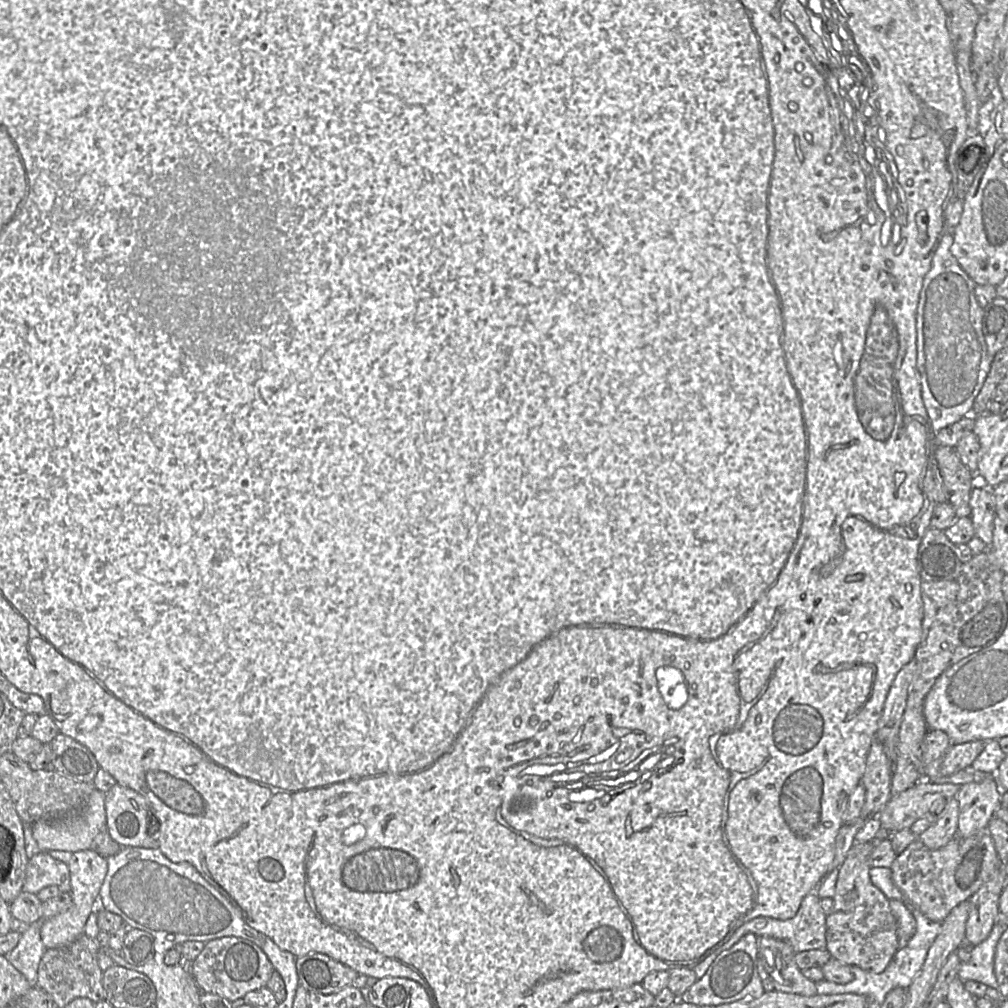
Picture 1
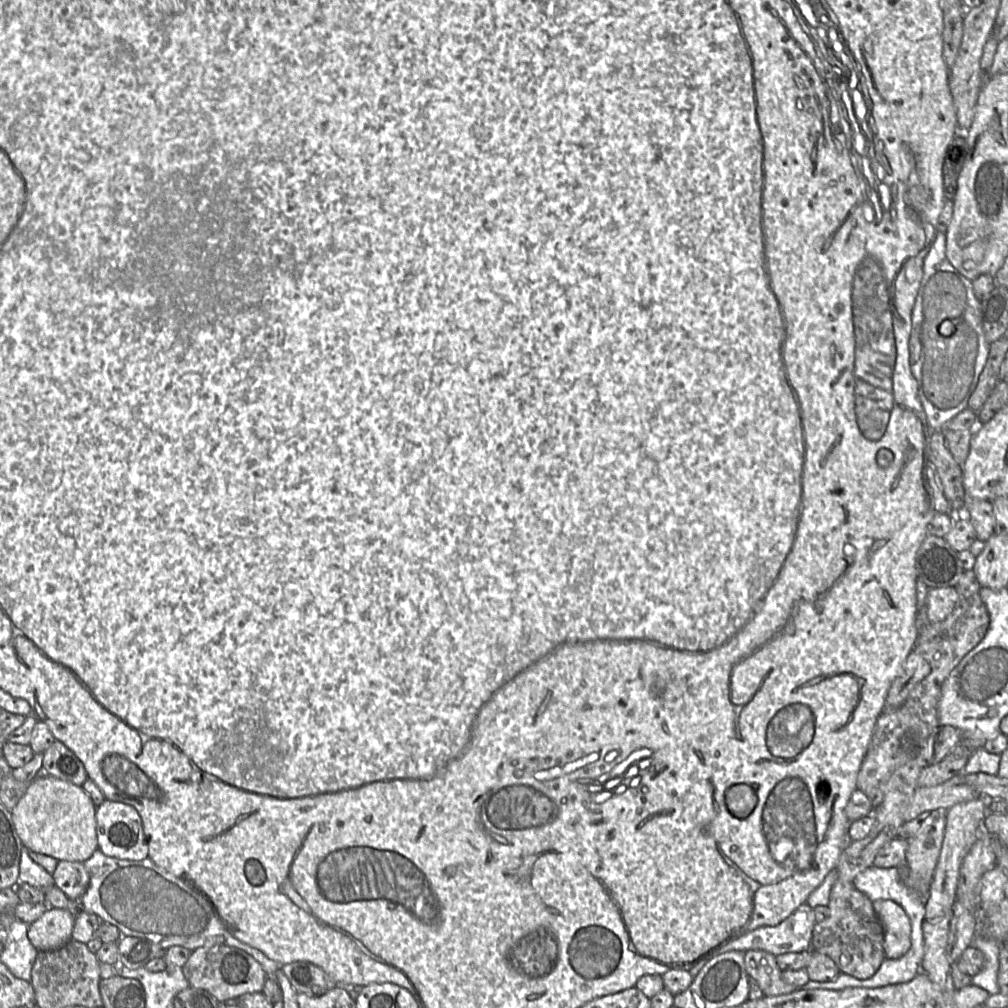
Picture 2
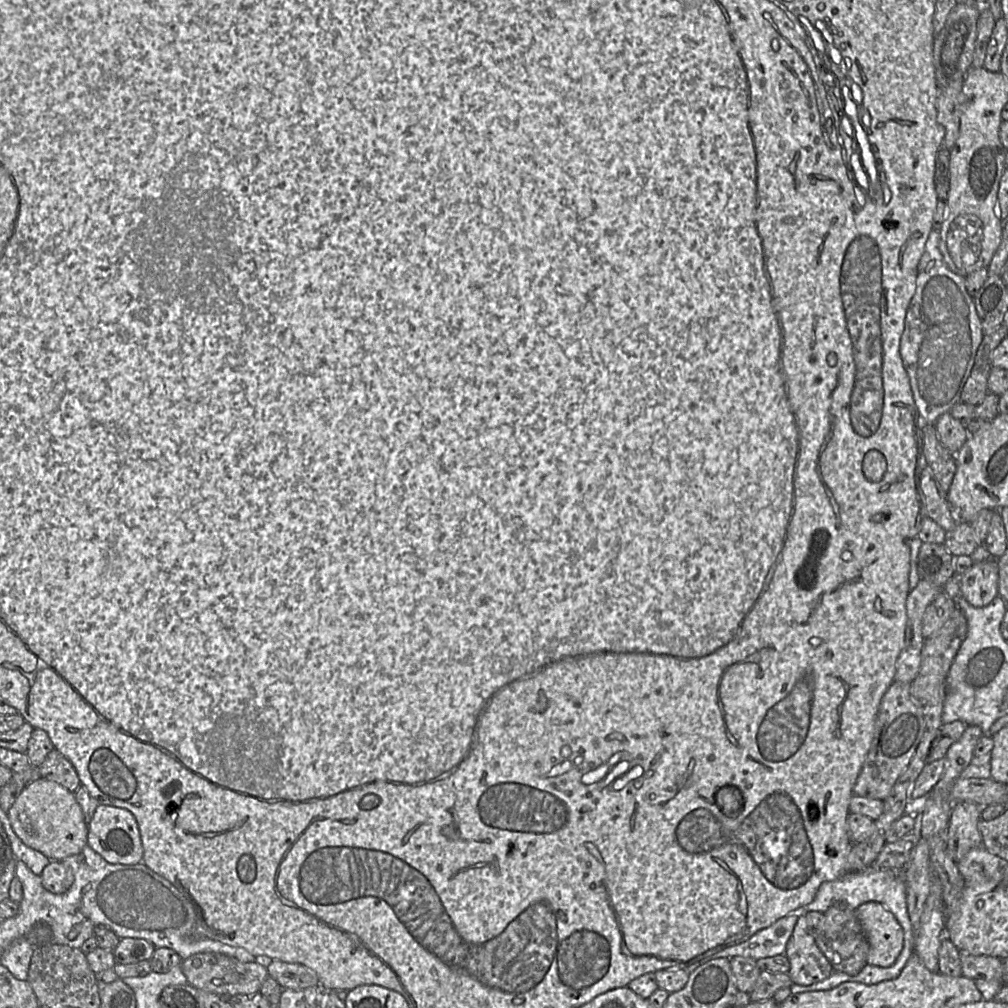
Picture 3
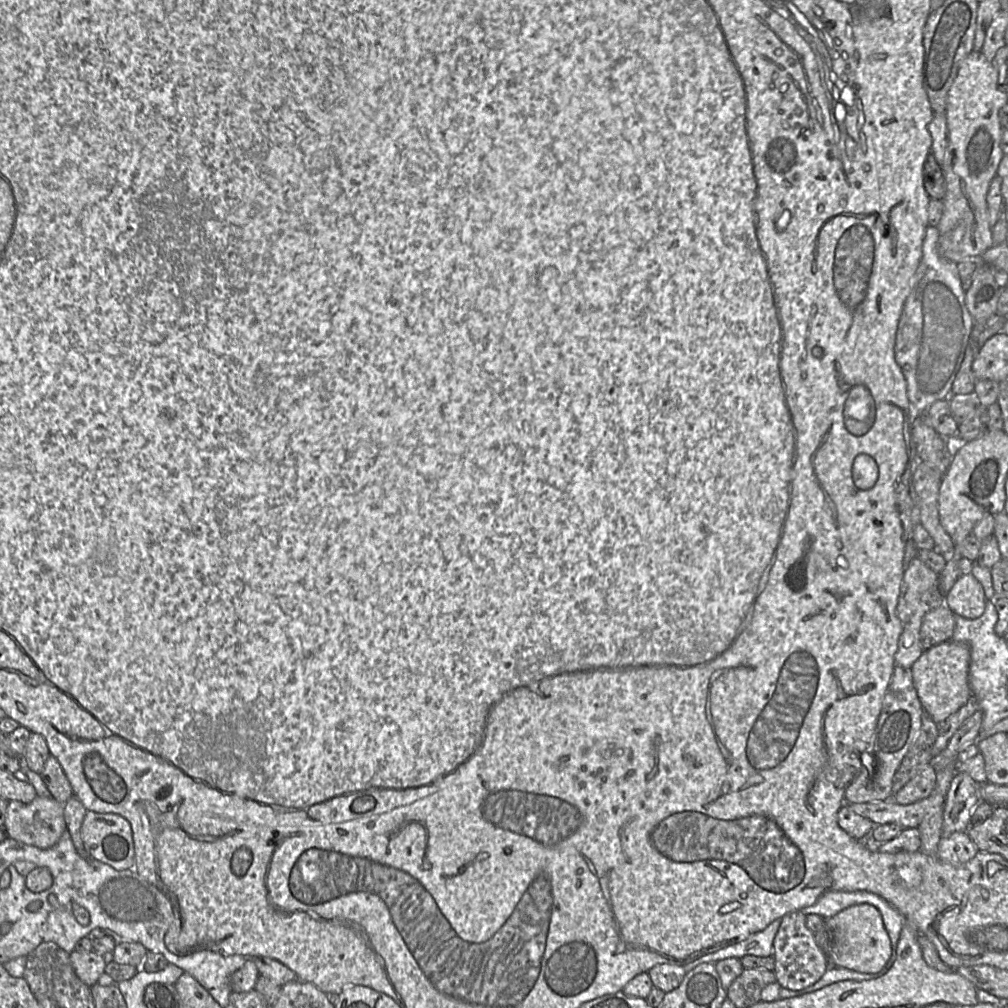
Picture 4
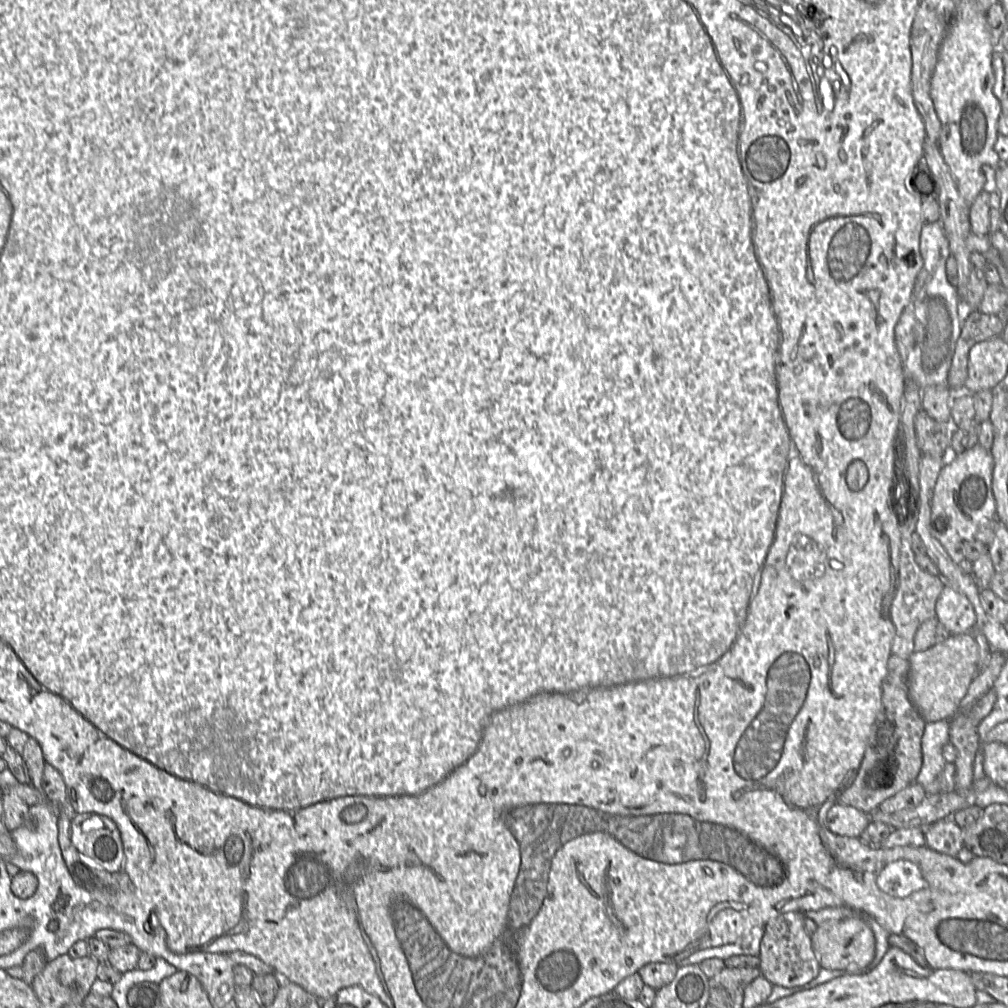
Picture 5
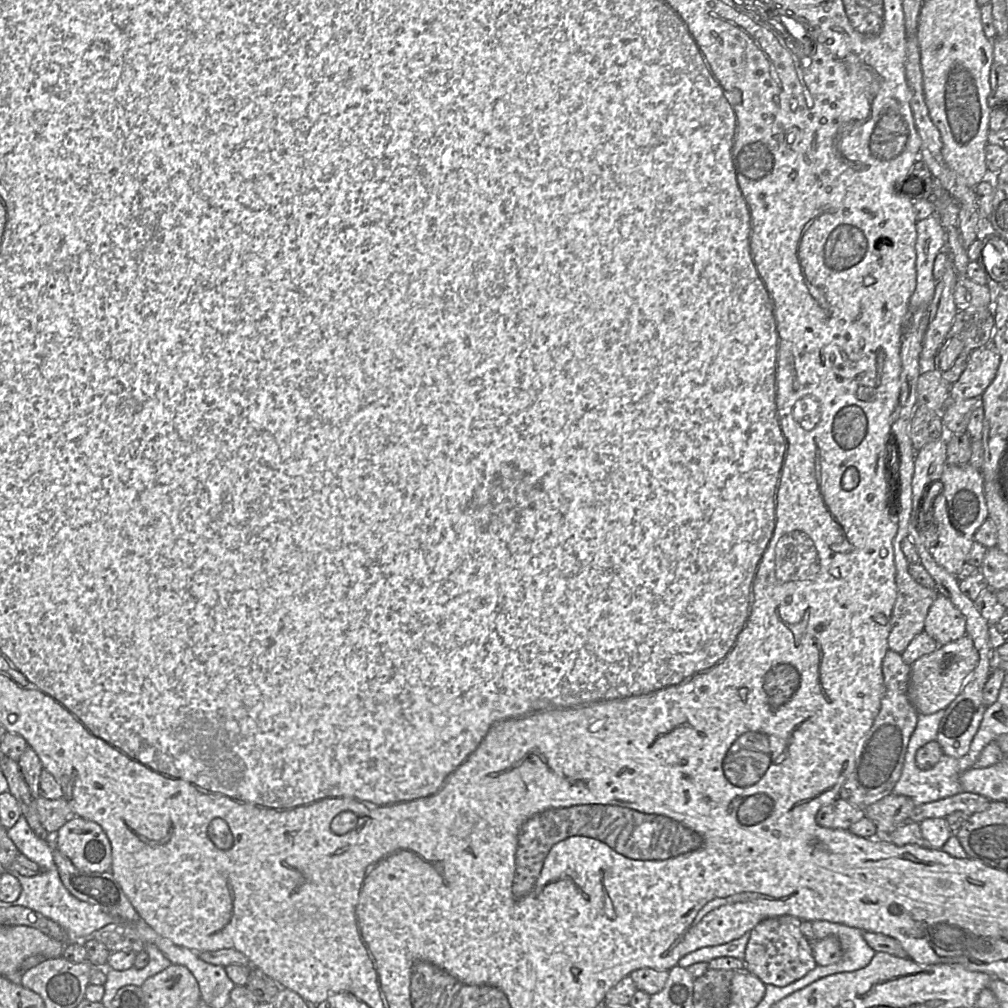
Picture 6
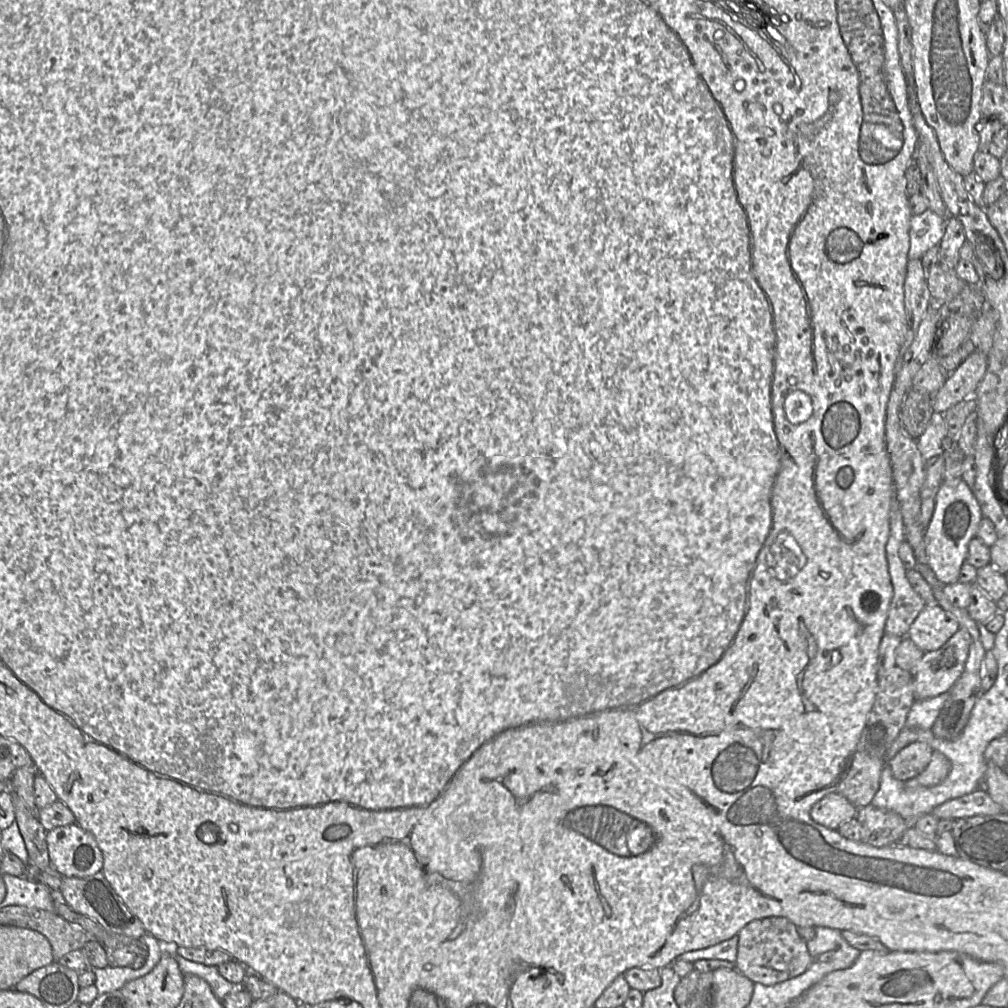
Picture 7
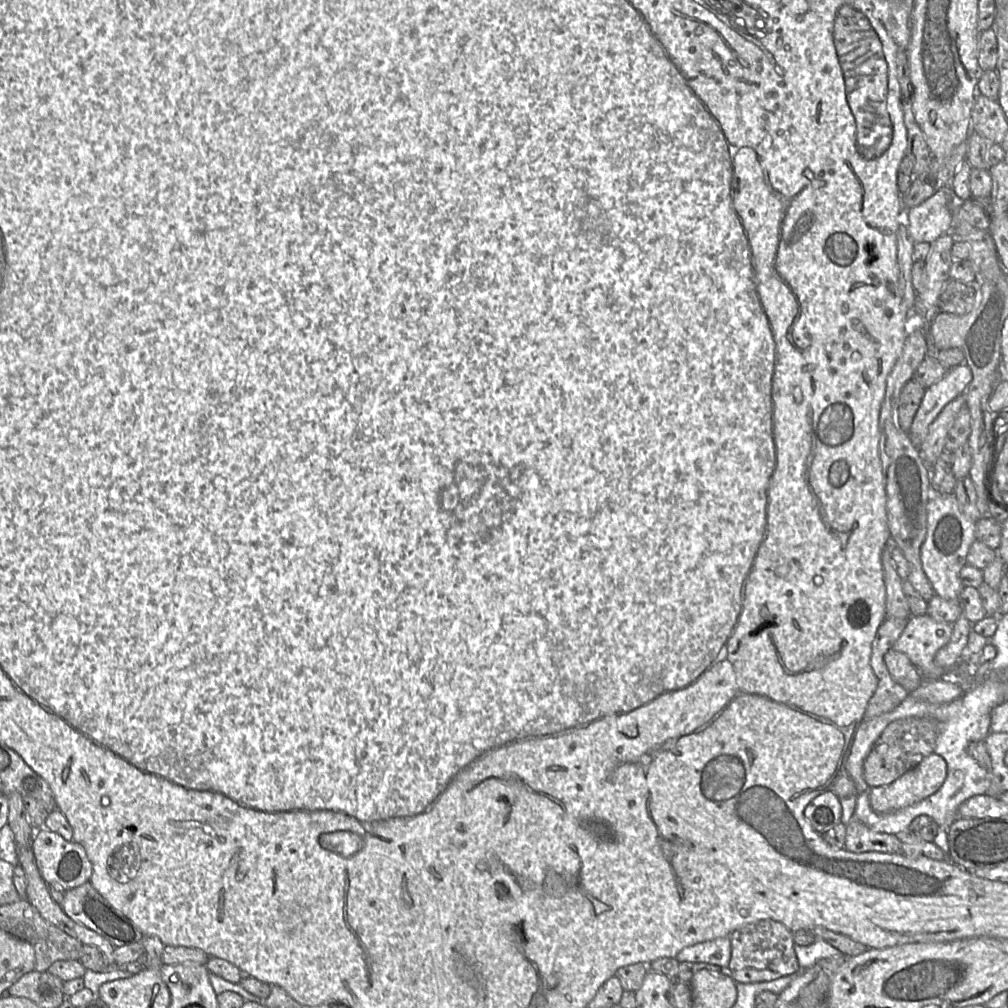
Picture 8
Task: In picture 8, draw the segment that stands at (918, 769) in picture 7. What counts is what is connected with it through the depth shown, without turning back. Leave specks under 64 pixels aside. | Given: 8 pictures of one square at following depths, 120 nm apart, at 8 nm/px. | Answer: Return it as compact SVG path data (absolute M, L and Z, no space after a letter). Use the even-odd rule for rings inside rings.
M909 717L891 722L882 732L866 757L863 775L870 787L888 785L916 767L933 752L940 735L940 723L932 717Z

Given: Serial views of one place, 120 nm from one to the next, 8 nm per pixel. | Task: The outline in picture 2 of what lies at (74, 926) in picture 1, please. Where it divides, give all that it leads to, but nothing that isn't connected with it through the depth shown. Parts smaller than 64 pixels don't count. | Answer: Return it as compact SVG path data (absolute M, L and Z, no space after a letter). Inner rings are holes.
M59 861L52 877L54 884L72 900L78 900L89 885L89 874L83 862ZM51 908L29 924L28 938L39 951L60 948L71 940L75 915L68 910Z

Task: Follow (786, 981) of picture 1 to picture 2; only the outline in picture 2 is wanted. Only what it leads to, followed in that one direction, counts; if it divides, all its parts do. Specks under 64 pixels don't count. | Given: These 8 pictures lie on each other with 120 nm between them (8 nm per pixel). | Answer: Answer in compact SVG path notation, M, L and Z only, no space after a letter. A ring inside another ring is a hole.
M749 950L744 956L745 968L750 978L761 988L764 996L779 996L794 992L797 988L782 979L776 956L761 950Z

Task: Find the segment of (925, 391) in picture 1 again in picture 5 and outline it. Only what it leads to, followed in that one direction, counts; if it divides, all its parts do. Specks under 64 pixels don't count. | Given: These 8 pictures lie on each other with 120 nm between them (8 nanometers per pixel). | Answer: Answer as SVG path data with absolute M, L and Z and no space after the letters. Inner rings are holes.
M939 221L923 225L919 248L923 266L915 280L911 298L896 323L895 343L905 379L924 389L947 385L963 315L968 310L963 307L956 287L947 278L946 263L951 251Z

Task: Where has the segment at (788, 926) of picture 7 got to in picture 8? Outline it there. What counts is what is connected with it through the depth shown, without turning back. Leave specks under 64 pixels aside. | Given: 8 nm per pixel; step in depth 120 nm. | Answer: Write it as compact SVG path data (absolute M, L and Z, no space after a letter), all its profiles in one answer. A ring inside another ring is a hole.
M762 920L741 926L730 935L731 958L728 974L736 983L758 983L796 975L800 970L794 951L793 933L782 923Z

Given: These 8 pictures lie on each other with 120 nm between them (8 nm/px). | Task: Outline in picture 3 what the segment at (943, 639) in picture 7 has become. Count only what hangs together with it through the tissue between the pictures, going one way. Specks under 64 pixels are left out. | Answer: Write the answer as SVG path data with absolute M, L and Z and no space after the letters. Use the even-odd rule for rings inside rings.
M997 559L973 563L960 576L960 594L973 607L988 606L998 596Z

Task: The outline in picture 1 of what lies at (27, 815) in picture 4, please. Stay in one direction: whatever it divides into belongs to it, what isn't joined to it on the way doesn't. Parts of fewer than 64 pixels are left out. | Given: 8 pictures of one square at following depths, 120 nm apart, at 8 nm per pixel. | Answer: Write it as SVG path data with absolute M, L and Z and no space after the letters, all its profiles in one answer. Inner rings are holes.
M95 788L79 814L60 819L37 821L31 826L33 837L42 851L63 850L75 853L91 849L95 837L107 830L105 793Z

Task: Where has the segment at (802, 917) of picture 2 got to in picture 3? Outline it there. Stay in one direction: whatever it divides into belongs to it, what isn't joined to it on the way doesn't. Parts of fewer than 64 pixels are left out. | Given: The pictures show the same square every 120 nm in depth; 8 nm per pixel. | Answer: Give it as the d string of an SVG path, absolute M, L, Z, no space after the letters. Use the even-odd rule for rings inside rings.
M803 910L791 913L777 920L768 928L758 931L747 941L726 948L708 959L732 959L742 956L758 960L784 954L788 940L802 912Z

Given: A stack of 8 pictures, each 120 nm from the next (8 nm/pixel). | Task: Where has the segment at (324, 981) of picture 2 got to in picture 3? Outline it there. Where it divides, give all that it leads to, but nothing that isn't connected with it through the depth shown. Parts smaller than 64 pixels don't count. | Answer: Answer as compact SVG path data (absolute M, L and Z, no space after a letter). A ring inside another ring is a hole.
M267 960L266 970L282 989L303 990L319 984L318 977L311 969L297 963Z

